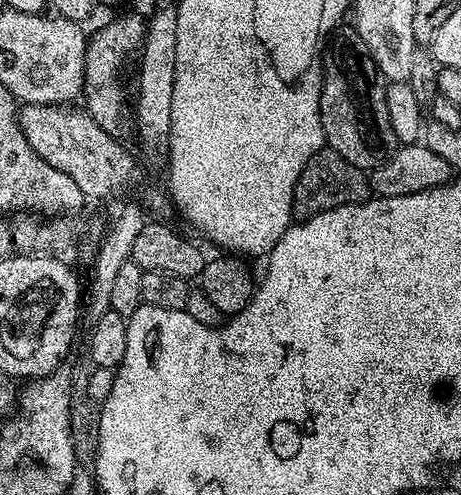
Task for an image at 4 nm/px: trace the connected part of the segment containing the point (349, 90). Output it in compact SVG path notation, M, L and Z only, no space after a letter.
M351 26L343 27L331 36L331 46L322 55L320 116L324 141L331 150L350 161L350 165L368 173L387 161L396 150L398 140L394 125L390 125L390 113L386 113L385 84L372 80L378 75L376 63L370 57L362 37L355 34Z

